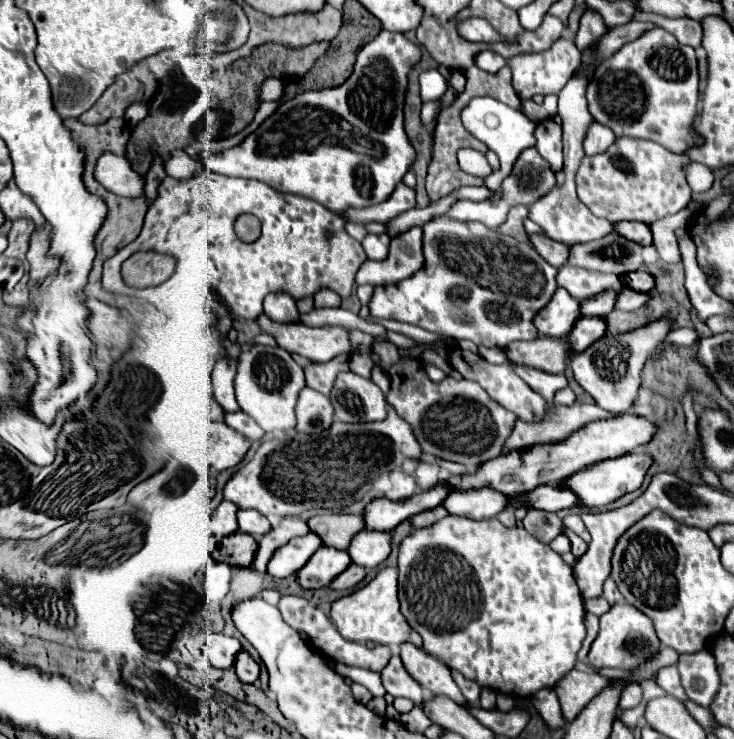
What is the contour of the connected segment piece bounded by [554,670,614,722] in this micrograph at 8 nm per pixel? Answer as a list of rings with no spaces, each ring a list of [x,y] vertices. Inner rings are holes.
[[[570,670],[556,686],[556,694],[560,698],[562,716],[566,722],[572,722],[586,704],[598,696],[602,690],[612,686],[612,678],[600,676],[600,674],[584,674],[578,670]]]

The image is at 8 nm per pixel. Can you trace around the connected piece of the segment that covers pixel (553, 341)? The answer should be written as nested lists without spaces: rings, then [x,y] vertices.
[[[536,338],[530,342],[514,342],[506,348],[510,364],[528,364],[544,372],[564,372],[566,360],[570,358],[566,338]]]

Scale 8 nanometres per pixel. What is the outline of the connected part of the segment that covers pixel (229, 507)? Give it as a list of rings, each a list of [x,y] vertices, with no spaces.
[[[224,500],[224,502],[212,512],[212,532],[214,532],[216,536],[228,536],[230,532],[236,532],[236,530],[238,530],[236,510],[238,510],[236,504]]]

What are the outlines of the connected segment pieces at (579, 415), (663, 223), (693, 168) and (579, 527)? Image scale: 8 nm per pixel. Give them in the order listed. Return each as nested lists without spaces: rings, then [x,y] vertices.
[[[598,404],[554,406],[554,412],[550,412],[550,416],[546,416],[546,420],[538,420],[538,424],[526,424],[524,420],[518,420],[512,436],[506,440],[504,452],[520,450],[520,448],[536,446],[536,444],[558,442],[594,420],[616,418],[616,416],[618,414],[598,408]]]
[[[684,208],[678,214],[672,214],[668,218],[662,218],[662,220],[656,220],[650,224],[654,248],[664,262],[680,262],[680,250],[678,250],[678,242],[674,238],[674,232],[678,228],[686,228],[690,218],[692,218],[692,210]]]
[[[690,162],[686,168],[686,182],[690,184],[692,192],[706,192],[712,186],[712,172],[704,164]]]
[[[566,516],[566,518],[564,518],[564,526],[566,526],[568,530],[576,532],[584,542],[590,542],[590,534],[588,534],[588,530],[586,530],[586,526],[584,526],[584,522],[582,522],[580,516]]]

